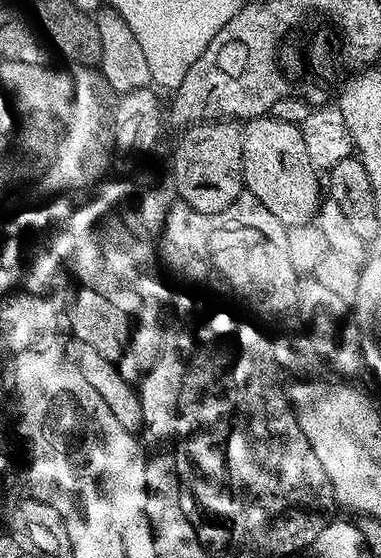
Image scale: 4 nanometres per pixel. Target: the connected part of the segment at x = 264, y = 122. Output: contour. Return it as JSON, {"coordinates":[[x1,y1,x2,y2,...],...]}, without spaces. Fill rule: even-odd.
{"coordinates":[[265,115,251,118,243,126,243,130,242,151,244,152,245,190,253,193,258,199,258,203,262,203,266,207,266,211,278,215,278,219,286,227,309,224,320,210,322,177,310,163,310,155,306,155,306,143,302,143,300,126,291,125,271,115]]}

